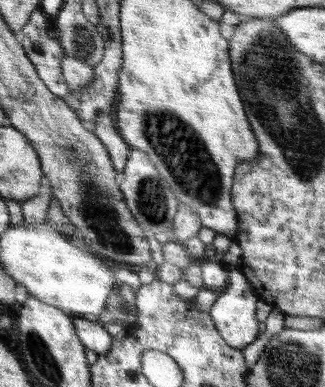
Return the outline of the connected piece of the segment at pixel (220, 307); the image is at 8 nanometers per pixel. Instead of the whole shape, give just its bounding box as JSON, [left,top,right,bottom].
[210,266,259,348]

